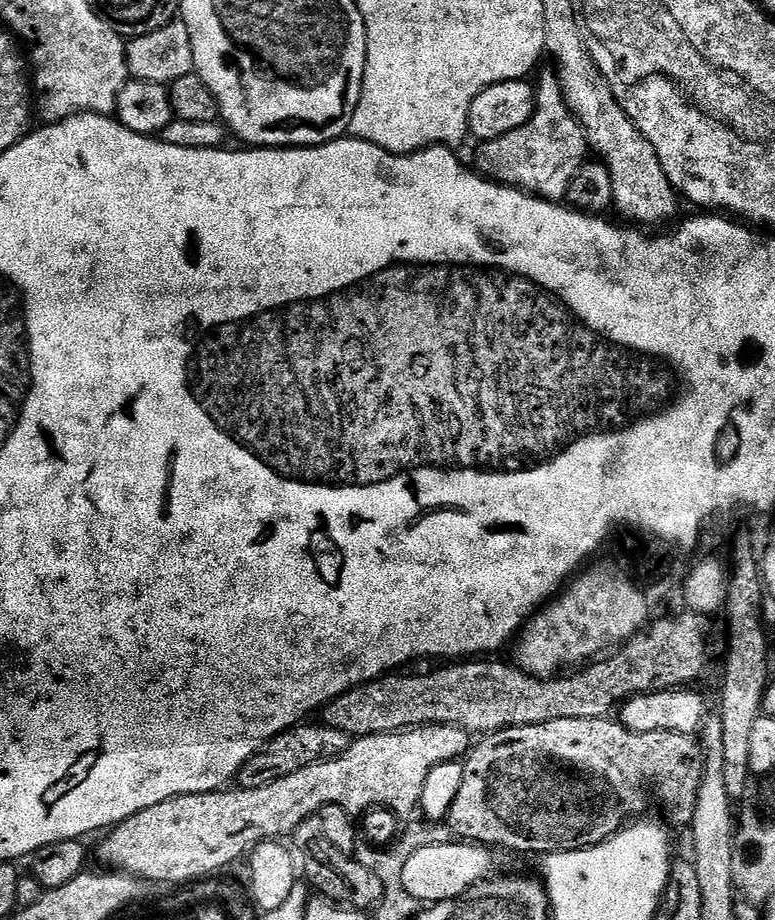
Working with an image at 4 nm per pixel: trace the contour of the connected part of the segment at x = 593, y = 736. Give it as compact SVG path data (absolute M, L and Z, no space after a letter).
M599 716L598 718L554 718L554 722L542 722L534 726L504 728L500 732L485 735L481 740L484 741L477 748L475 745L463 761L462 786L458 786L458 794L450 806L446 821L446 827L456 835L453 837L459 838L461 841L471 842L477 846L487 846L492 850L509 848L512 852L540 852L539 854L589 848L595 844L601 844L603 840L613 836L637 815L635 812L644 804L644 792L640 788L649 788L656 795L657 802L664 807L664 812L668 815L667 823L673 829L675 829L674 827L680 828L683 824L684 827L691 825L694 818L694 806L698 802L698 790L704 777L704 750L701 741L696 736L663 732L662 730L631 732L629 728L625 728L615 719Z

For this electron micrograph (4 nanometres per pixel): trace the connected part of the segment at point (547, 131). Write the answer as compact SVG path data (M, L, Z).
M541 71L540 84L536 88L536 109L532 120L524 126L518 126L518 130L510 130L510 134L502 134L502 138L483 141L476 152L476 164L474 168L479 175L498 184L506 184L509 188L518 188L525 192L531 192L542 200L560 202L568 195L568 187L578 174L581 164L585 163L586 141L584 139L584 127L576 119L575 114L568 109L568 103L564 101L564 95L560 89L560 83L555 71Z

